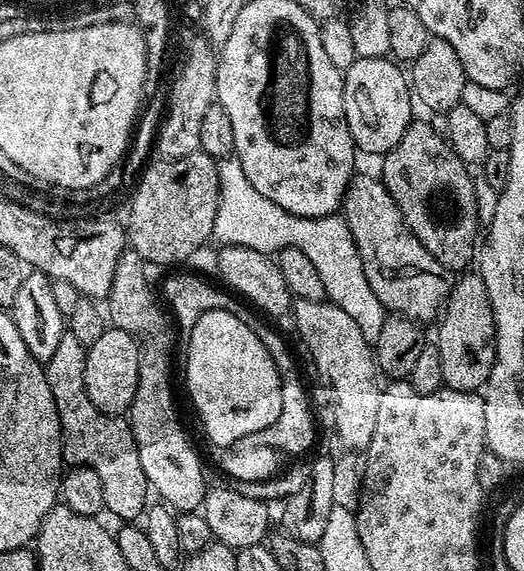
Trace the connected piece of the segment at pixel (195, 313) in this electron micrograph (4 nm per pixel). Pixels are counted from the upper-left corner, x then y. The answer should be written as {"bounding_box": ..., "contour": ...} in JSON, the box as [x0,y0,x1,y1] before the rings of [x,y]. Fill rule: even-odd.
{"bounding_box":[160,271,318,482],"contour":[[[182,271],[179,275],[170,275],[163,281],[160,295],[168,311],[168,306],[170,306],[170,311],[174,314],[174,319],[178,322],[183,336],[189,337],[192,333],[192,325],[196,325],[196,321],[200,321],[200,317],[204,317],[204,313],[208,313],[212,309],[224,309],[228,313],[240,317],[240,321],[244,321],[250,326],[252,333],[256,333],[256,337],[260,337],[260,341],[264,341],[264,349],[268,349],[278,370],[278,375],[282,378],[280,417],[276,417],[276,421],[272,425],[268,425],[268,429],[260,429],[260,433],[242,437],[232,446],[219,447],[213,453],[219,469],[224,474],[231,475],[234,481],[264,482],[272,480],[287,466],[286,458],[289,455],[302,455],[313,445],[314,438],[318,435],[318,427],[314,424],[314,407],[310,404],[310,395],[306,392],[305,385],[302,384],[298,363],[294,360],[289,345],[282,340],[281,333],[273,331],[266,324],[269,322],[261,314],[255,313],[245,302],[235,298],[229,290],[218,287],[213,287],[208,280],[201,279],[200,276],[193,275],[190,271]]]}

